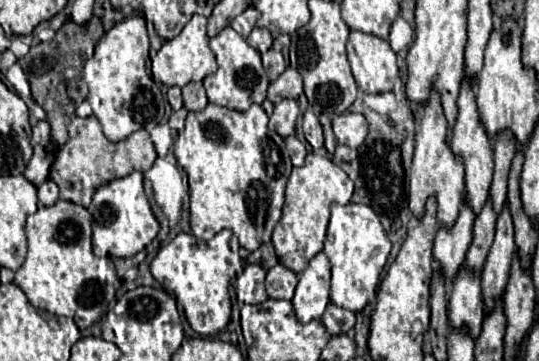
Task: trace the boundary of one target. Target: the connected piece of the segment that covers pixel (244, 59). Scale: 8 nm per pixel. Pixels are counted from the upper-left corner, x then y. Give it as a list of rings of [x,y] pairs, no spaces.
[[[227,26],[215,38],[211,38],[211,50],[215,54],[219,68],[215,74],[211,74],[203,80],[209,102],[231,108],[231,110],[239,110],[239,112],[249,110],[251,104],[261,104],[265,100],[267,76],[261,66],[259,52],[255,48],[251,48],[231,26]]]

